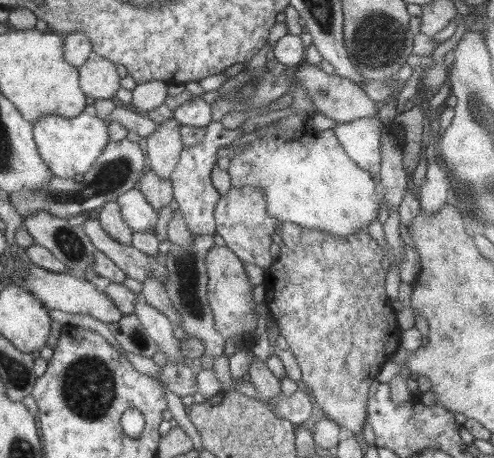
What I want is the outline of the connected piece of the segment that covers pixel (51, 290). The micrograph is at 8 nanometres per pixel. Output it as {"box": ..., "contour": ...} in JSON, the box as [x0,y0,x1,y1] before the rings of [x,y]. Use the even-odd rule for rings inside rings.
{"box":[16,261,123,323],"contour":[[[26,261],[26,279],[16,273],[16,280],[34,294],[49,309],[58,309],[66,313],[88,313],[104,323],[118,322],[123,313],[114,305],[114,302],[104,293],[99,291],[92,282],[78,279],[66,272],[53,272],[39,265]]]}

